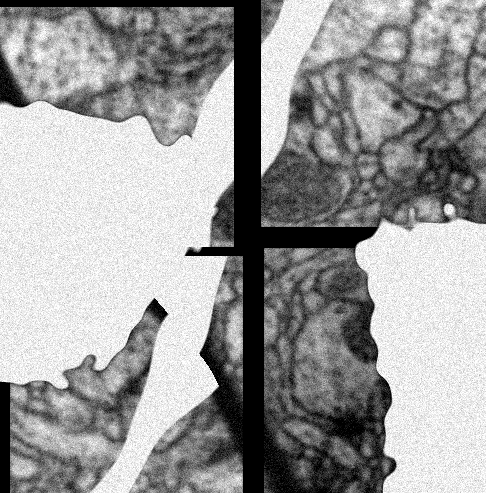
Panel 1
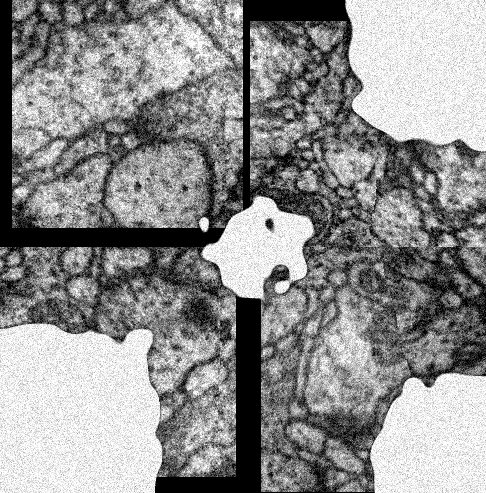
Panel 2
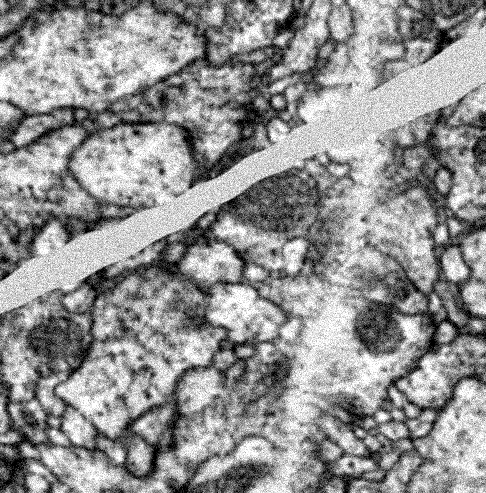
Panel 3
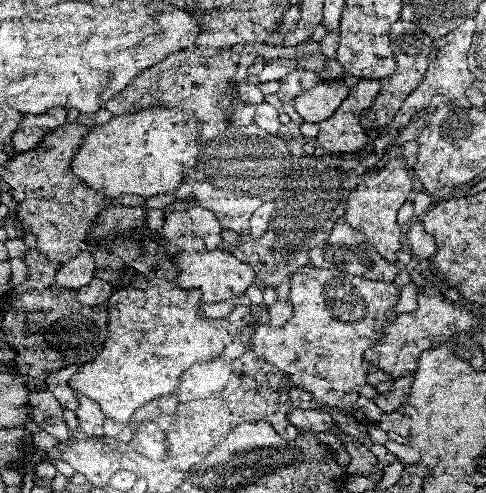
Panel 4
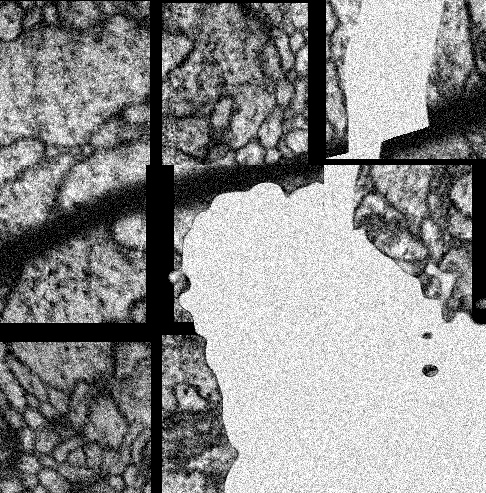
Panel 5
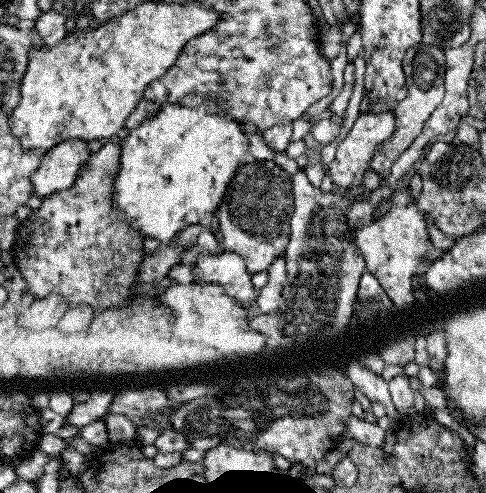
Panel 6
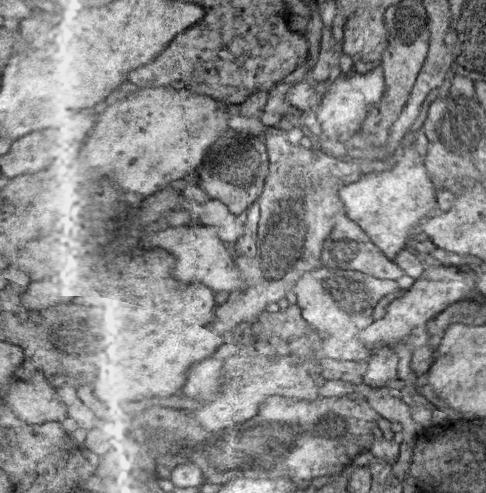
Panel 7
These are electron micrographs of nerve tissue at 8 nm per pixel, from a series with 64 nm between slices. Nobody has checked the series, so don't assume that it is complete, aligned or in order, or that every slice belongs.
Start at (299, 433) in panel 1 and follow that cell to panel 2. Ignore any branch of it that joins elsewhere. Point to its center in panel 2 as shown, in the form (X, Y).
(314, 439)

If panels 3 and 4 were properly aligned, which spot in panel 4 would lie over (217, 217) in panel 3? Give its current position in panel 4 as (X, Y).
(194, 184)

